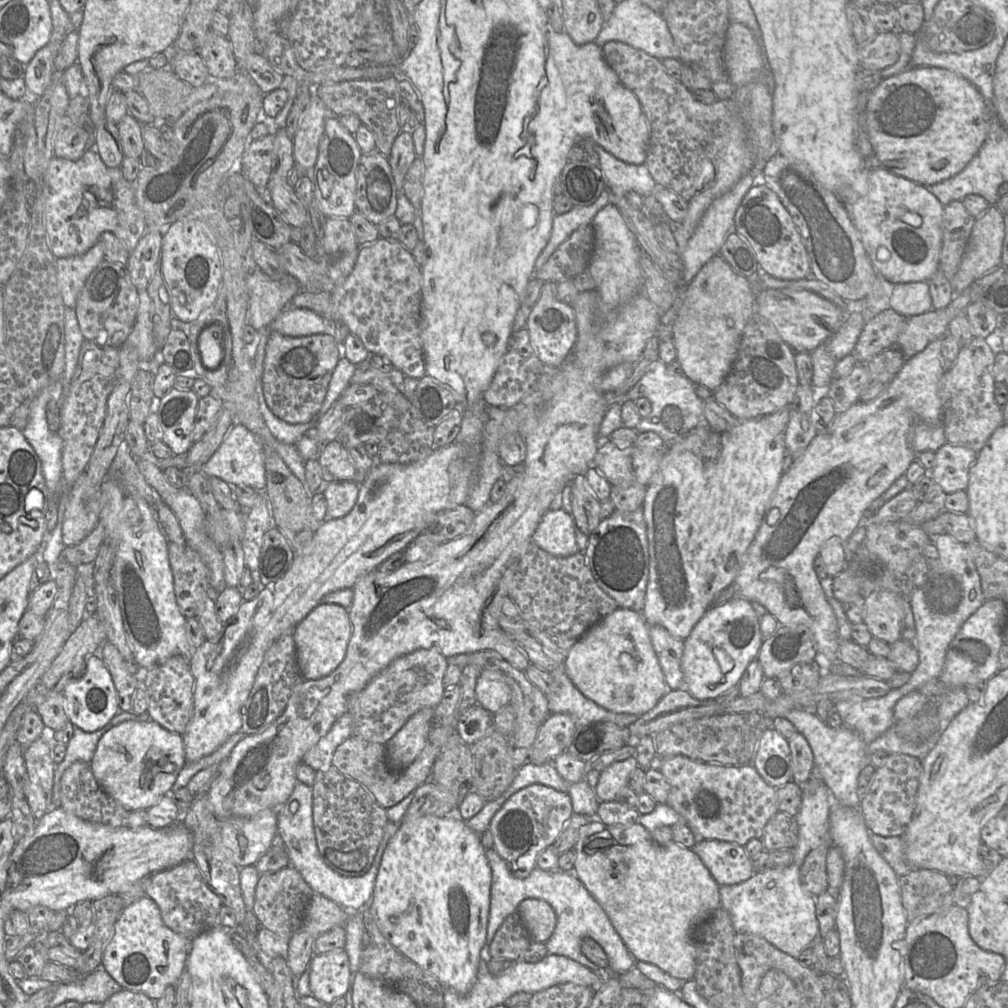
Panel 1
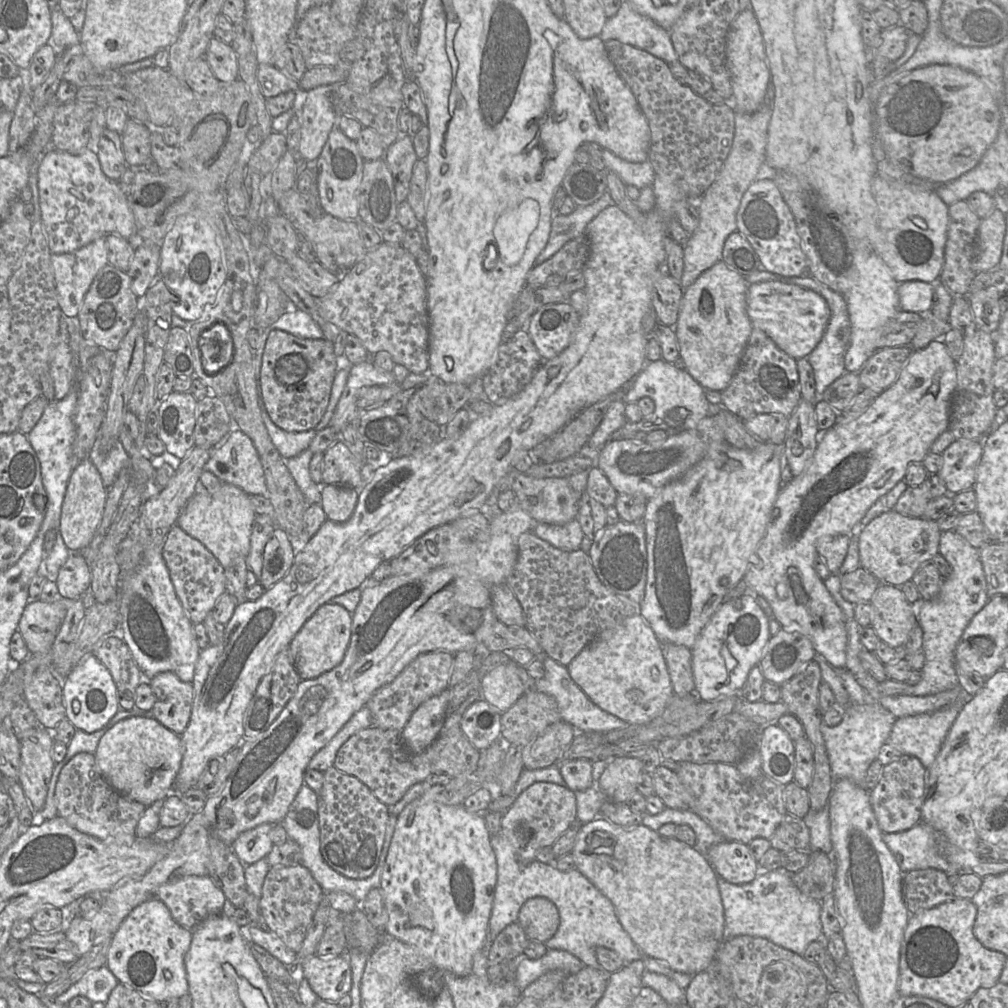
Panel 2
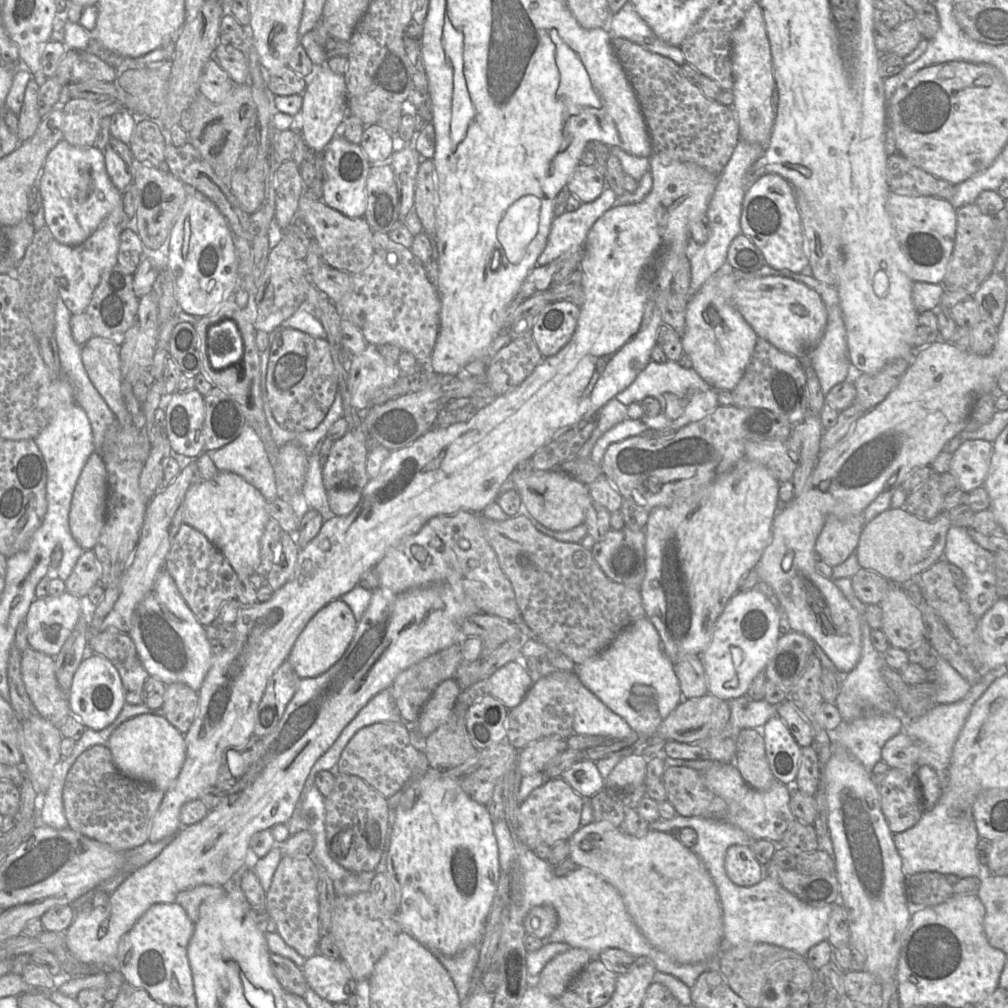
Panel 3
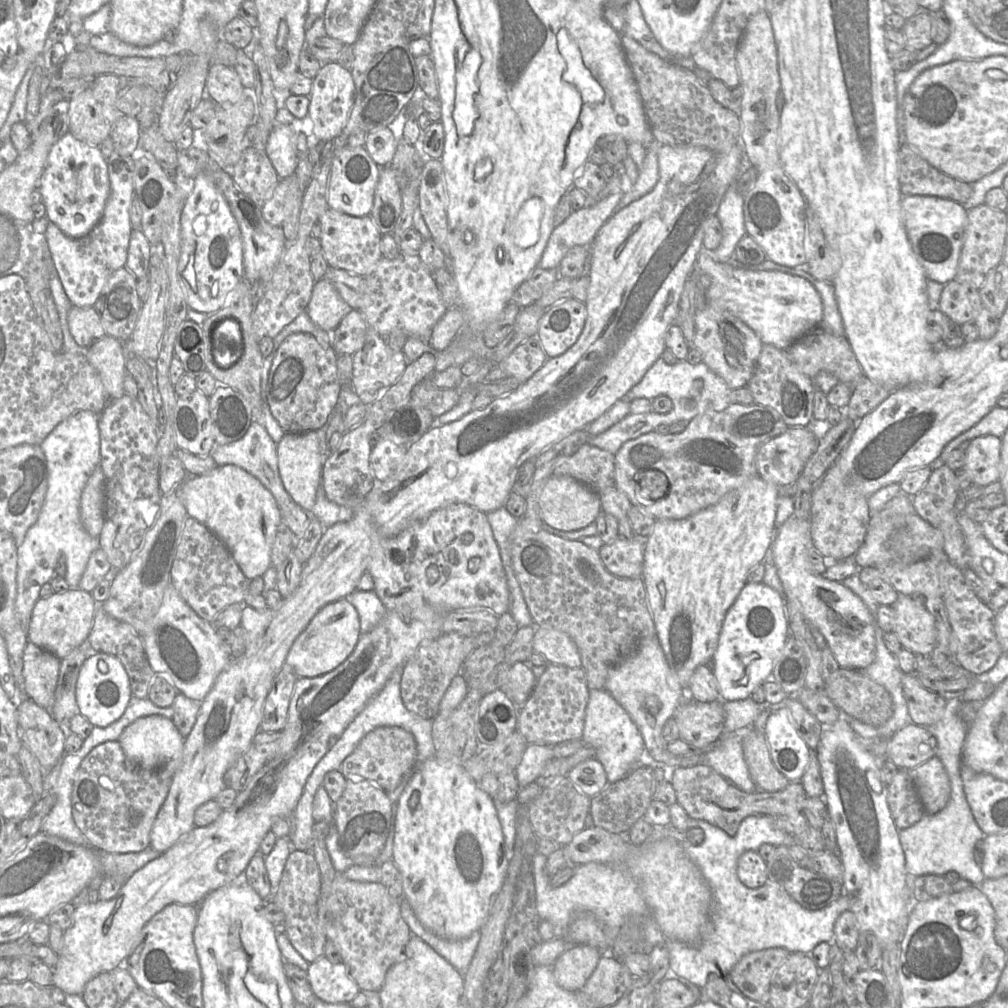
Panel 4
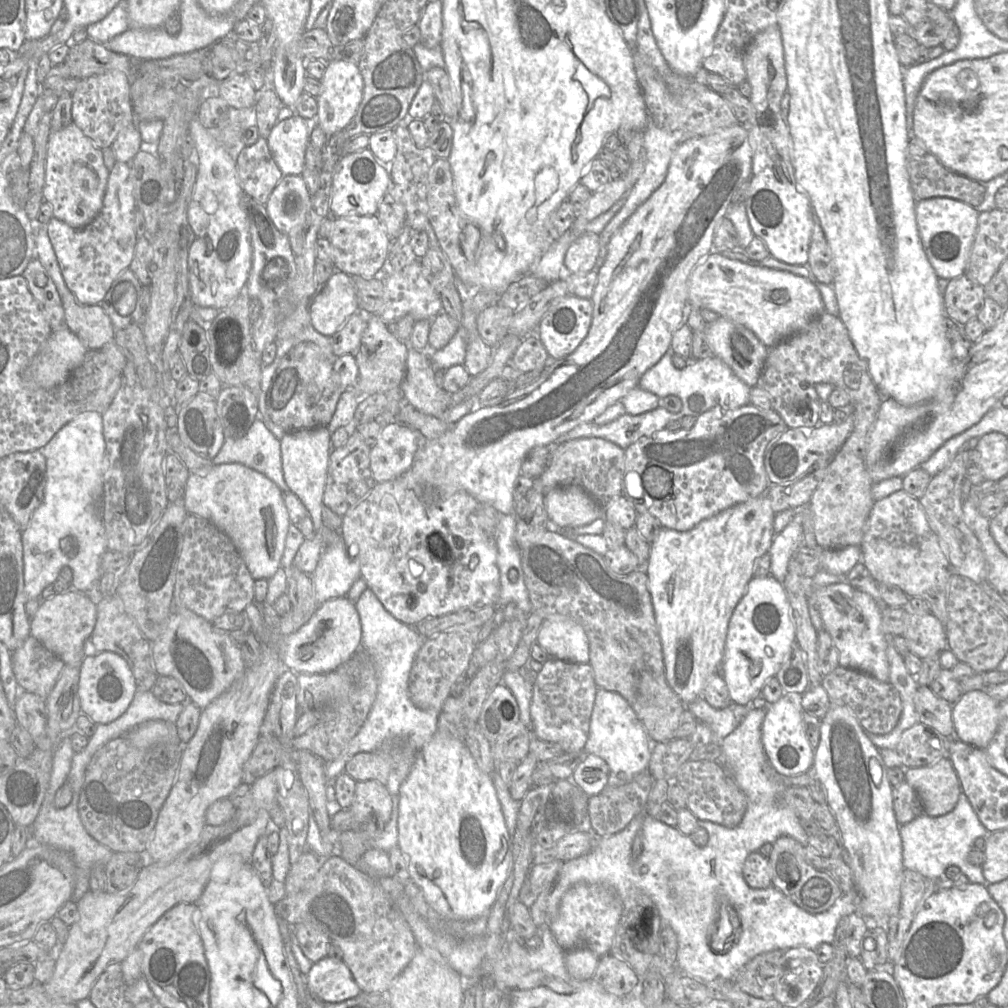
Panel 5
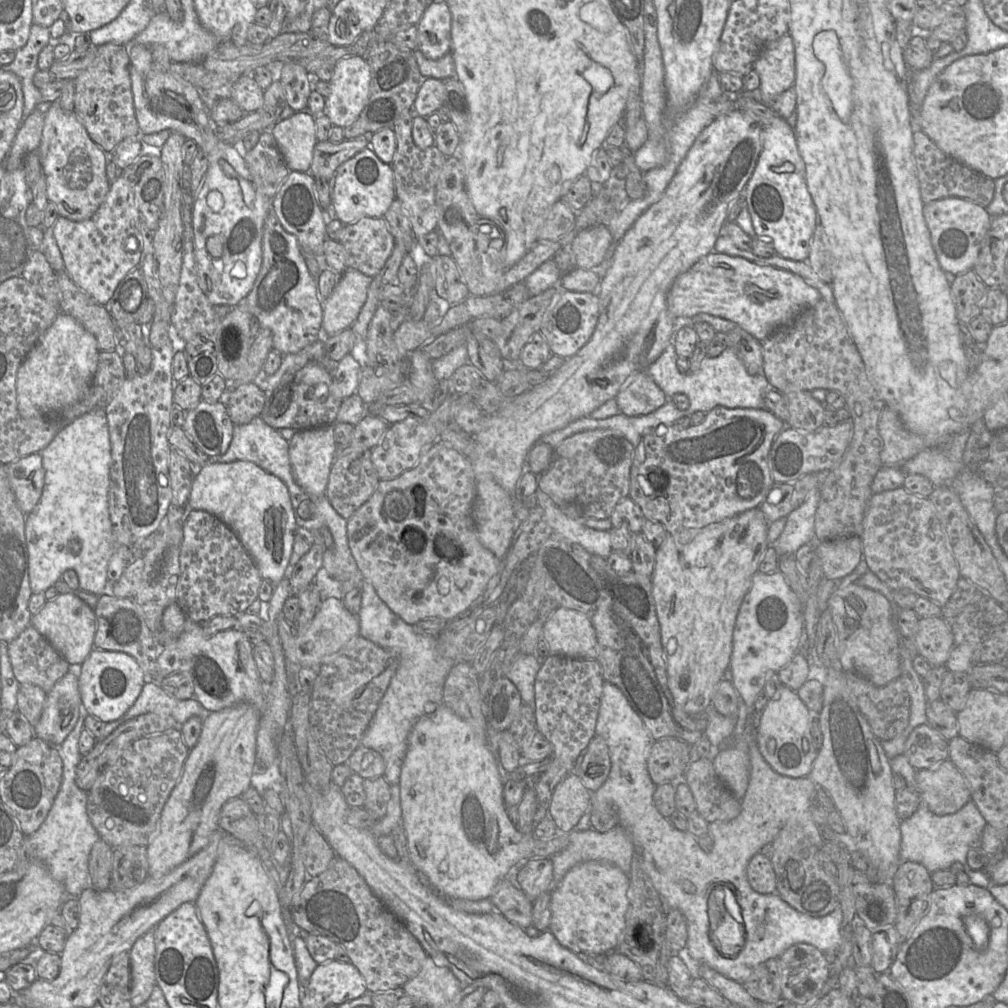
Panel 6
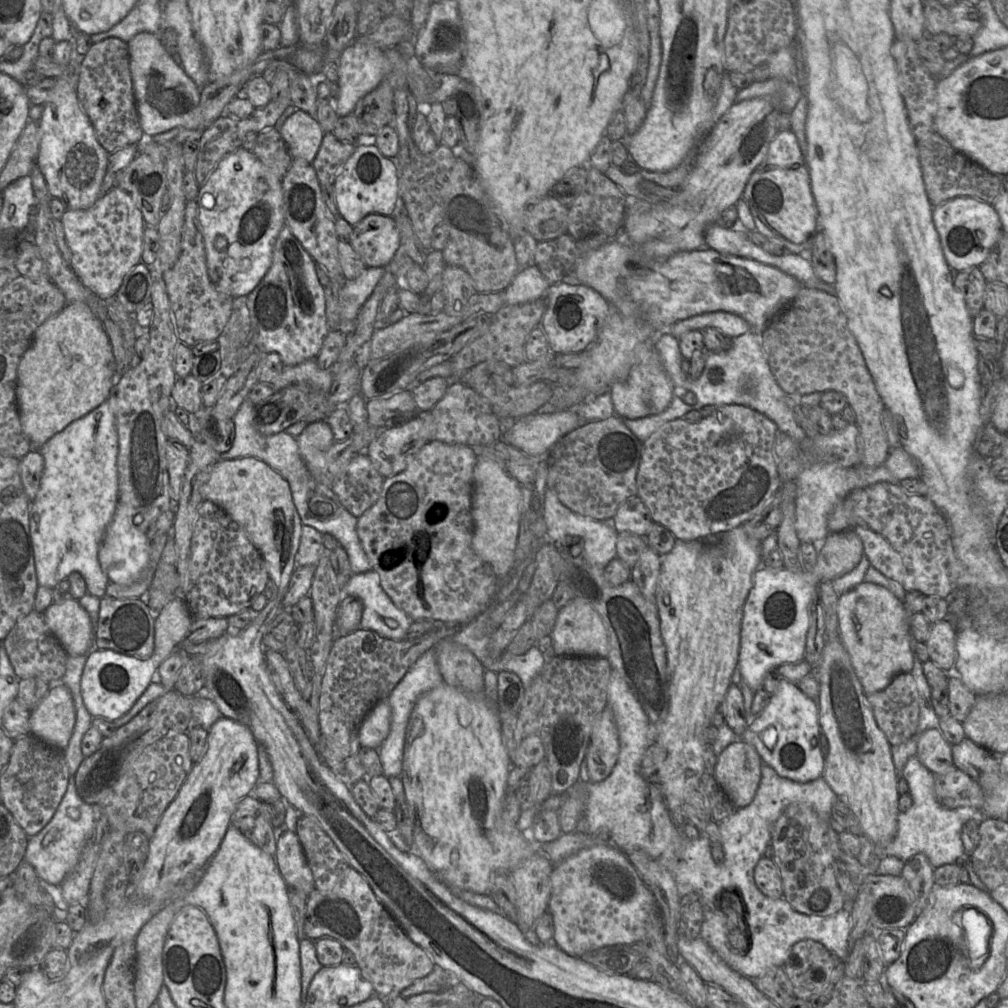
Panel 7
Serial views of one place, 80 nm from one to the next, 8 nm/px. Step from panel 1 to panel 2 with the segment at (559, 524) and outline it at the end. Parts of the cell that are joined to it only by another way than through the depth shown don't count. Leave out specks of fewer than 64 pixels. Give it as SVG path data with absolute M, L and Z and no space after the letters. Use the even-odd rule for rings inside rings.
M577 519L564 525L536 522L533 532L536 536L550 543L552 546L564 551L579 549L584 536L581 525Z

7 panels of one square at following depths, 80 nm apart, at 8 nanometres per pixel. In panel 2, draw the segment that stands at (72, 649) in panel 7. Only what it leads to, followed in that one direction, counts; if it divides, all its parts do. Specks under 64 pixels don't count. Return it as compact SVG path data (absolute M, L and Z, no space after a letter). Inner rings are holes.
M32 599L28 602L19 621L18 630L31 654L51 652L66 613L64 599L53 602Z

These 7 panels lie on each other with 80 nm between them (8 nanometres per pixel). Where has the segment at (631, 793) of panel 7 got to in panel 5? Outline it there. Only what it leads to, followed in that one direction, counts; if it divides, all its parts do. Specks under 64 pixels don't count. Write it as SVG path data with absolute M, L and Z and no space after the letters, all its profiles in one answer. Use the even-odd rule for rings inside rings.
M598 688L591 714L585 752L602 758L609 767L607 786L621 786L648 768L652 740L629 703L617 692ZM749 707L746 716L740 722L740 724L726 737L720 740L721 742L721 757L718 760L729 772L732 779L740 787L740 789L745 793L748 799L748 806L743 816L741 822L735 827L726 827L711 821L699 820L699 827L704 828L709 835L709 840L706 846L698 847L692 841L690 836L685 835L678 830L676 826L669 826L655 817L644 813L642 814L642 824L641 833L643 839L643 851L641 856L633 861L632 866L635 873L635 883L637 885L642 885L646 889L647 894L652 898L656 904L661 919L666 925L669 925L677 935L678 939L678 951L676 957L676 966L682 974L695 978L702 983L709 984L714 983L714 981L730 981L734 980L737 973L755 956L773 951L773 950L787 950L794 947L806 947L809 949L816 949L822 943L832 944L835 939L836 928L840 919L844 916L848 916L852 913L857 912L857 903L854 903L853 897L851 895L843 894L836 902L826 911L822 913L812 914L797 906L793 901L791 901L781 890L777 889L773 884L764 889L755 889L750 887L743 877L743 865L749 854L756 852L765 843L774 843L780 836L790 836L800 842L803 845L808 845L808 834L803 829L799 816L785 804L782 799L782 793L785 789L784 785L777 779L771 777L766 771L767 759L764 753L764 748L762 745L762 723L766 714L766 707L756 709L754 707Z

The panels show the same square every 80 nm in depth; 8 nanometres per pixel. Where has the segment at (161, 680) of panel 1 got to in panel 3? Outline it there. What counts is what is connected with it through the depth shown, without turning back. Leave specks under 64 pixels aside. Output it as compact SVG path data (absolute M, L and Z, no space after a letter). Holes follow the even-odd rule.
M171 683L166 685L162 716L184 735L194 721L198 704L196 691L183 683Z

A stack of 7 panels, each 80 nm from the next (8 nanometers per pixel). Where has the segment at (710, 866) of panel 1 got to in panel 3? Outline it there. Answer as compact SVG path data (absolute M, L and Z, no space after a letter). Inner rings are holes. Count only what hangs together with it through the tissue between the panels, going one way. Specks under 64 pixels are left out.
M731 845L725 855L728 877L737 885L752 886L764 877L764 866L748 845Z

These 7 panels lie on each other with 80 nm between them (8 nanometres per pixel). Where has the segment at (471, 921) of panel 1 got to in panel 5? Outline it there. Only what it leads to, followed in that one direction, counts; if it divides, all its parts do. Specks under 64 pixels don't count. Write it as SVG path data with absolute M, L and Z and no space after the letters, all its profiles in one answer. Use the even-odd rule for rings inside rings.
M437 731L416 753L413 766L399 790L398 839L409 878L423 892L443 920L470 920L486 915L512 866L510 836L492 777L476 765L466 744Z

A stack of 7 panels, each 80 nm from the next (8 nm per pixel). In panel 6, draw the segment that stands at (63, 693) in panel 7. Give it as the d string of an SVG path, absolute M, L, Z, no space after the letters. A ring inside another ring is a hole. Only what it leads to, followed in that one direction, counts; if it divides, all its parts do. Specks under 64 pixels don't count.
M68 671L47 693L40 720L33 727L35 737L59 747L73 730L80 708L78 677Z

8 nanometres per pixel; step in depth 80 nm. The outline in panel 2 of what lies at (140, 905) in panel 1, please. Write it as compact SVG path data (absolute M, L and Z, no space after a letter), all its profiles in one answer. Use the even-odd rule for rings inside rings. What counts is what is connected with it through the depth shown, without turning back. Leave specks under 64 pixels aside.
M150 898L132 909L114 933L106 965L119 982L157 1002L180 998L189 993L184 959L192 937L193 931L180 926L161 900Z

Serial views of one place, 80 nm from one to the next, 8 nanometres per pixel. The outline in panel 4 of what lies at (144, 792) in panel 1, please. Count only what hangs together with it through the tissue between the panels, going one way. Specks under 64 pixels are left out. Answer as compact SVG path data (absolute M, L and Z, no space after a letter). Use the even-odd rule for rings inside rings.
M149 715L136 719L129 724L118 738L127 759L135 766L156 770L178 768L183 754L184 738L170 718L161 715Z

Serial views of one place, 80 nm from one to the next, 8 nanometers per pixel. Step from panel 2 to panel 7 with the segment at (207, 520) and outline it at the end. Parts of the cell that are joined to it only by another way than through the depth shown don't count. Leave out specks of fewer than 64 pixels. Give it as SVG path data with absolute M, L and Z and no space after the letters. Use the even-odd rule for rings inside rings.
M243 457L216 463L200 493L203 500L220 506L244 529L261 553L270 580L284 596L297 566L295 556L303 528L286 479L264 461L255 457Z

